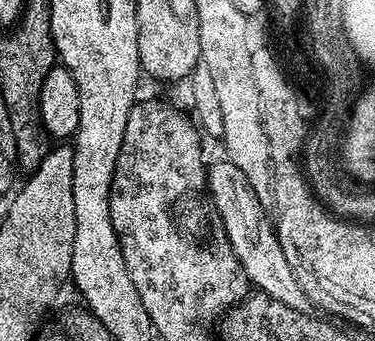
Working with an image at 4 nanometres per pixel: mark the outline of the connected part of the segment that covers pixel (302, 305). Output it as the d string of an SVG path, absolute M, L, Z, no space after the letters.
M221 160L214 166L212 163L207 170L207 194L215 207L216 217L218 214L225 221L225 230L229 233L226 234L227 240L233 245L233 251L243 264L250 283L258 291L267 293L271 298L279 300L301 314L316 315L317 309L314 302L303 291L291 264L287 264L287 256L277 239L274 223L263 202L252 190L244 172L228 160Z

